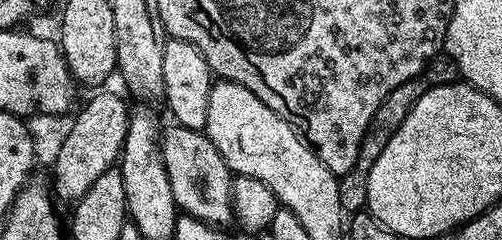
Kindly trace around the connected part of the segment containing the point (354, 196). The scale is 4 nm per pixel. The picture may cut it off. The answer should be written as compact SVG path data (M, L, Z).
M441 54L426 67L423 79L414 78L403 82L403 86L395 86L395 90L391 90L391 94L387 94L383 98L379 110L375 110L375 118L371 118L371 126L367 126L367 134L361 143L357 164L346 176L340 177L337 182L339 186L339 202L346 213L360 212L368 205L367 182L369 181L371 166L375 166L379 154L383 154L383 146L387 146L389 139L397 133L399 126L407 118L409 111L413 109L417 99L425 92L427 85L449 84L456 81L458 76L457 64L447 54Z

